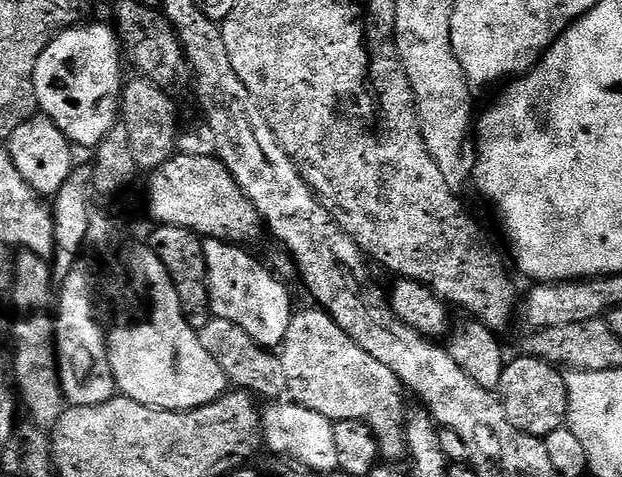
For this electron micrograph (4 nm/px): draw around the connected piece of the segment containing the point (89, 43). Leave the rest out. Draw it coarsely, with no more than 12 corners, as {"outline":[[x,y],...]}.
{"outline":[[85,22],[42,50],[39,111],[95,149],[125,77],[115,31]]}

